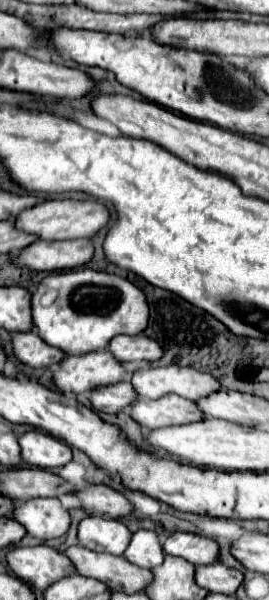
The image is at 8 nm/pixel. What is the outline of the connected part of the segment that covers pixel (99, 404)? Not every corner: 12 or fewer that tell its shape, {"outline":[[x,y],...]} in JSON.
{"outline":[[129,382],[89,392],[95,412],[117,414],[137,394]]}

